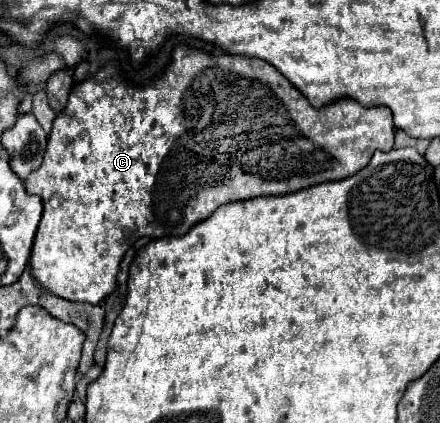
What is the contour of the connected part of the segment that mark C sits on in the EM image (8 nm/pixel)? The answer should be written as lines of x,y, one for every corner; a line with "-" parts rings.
181,43
173,49
165,71
145,85
135,85
127,81
119,65
109,63
107,67
97,71
93,77
87,77
85,81
79,81
73,85
67,107
53,121
53,129
49,135
49,143
47,143
47,151
45,151
41,167
35,169
25,179
27,193
35,193
43,199
43,217
37,227
37,235
35,235
35,243
33,243
33,251
29,259
31,273
35,281
39,283
39,287
47,293
53,293
67,301
97,305
101,299
113,293
115,275
123,259
123,253
141,235
149,235
149,237
175,237
177,235
179,237
179,235
185,235
195,223
207,219
217,207
225,203
265,197
265,195
287,195
287,193
313,187
325,181
339,181
343,177
351,177
353,173
357,173
369,163
371,155
377,149
391,151
393,139
395,139
393,115
387,107
363,107
359,101
353,101
349,97
335,99
333,103
325,107
313,107
273,65
255,57
241,57
241,55
229,55
229,53
213,55
209,51
193,49

